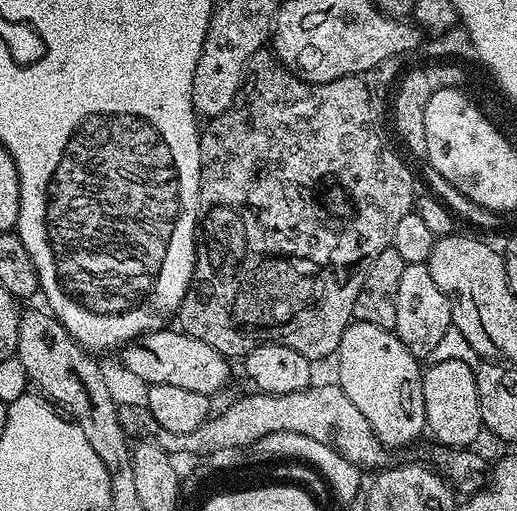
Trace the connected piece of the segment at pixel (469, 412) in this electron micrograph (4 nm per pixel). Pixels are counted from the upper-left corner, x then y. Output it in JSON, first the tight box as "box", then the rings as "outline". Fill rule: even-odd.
{"box":[422,360,482,448],"outline":[[[468,360],[432,362],[423,369],[422,398],[424,399],[424,422],[432,440],[447,448],[466,448],[475,445],[482,433],[478,386],[473,365]]]}

